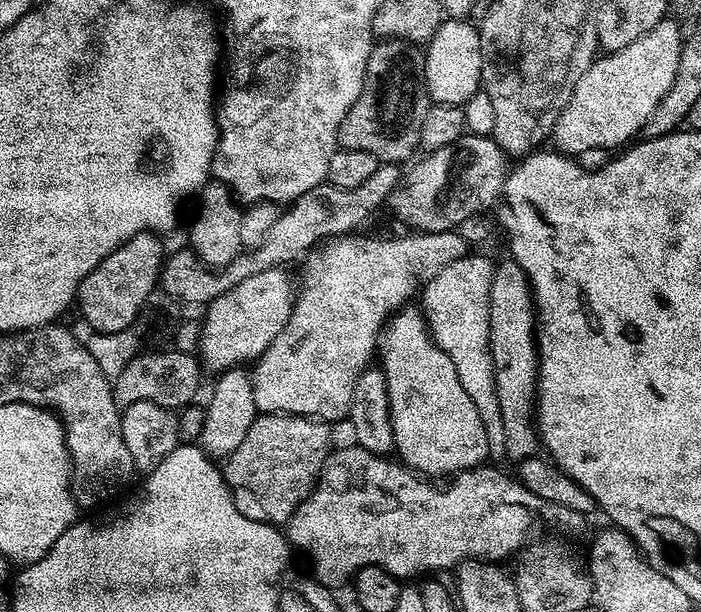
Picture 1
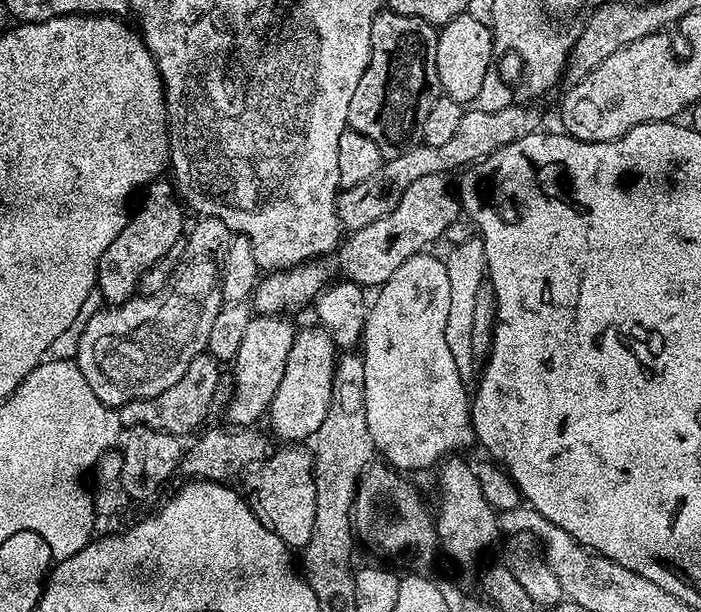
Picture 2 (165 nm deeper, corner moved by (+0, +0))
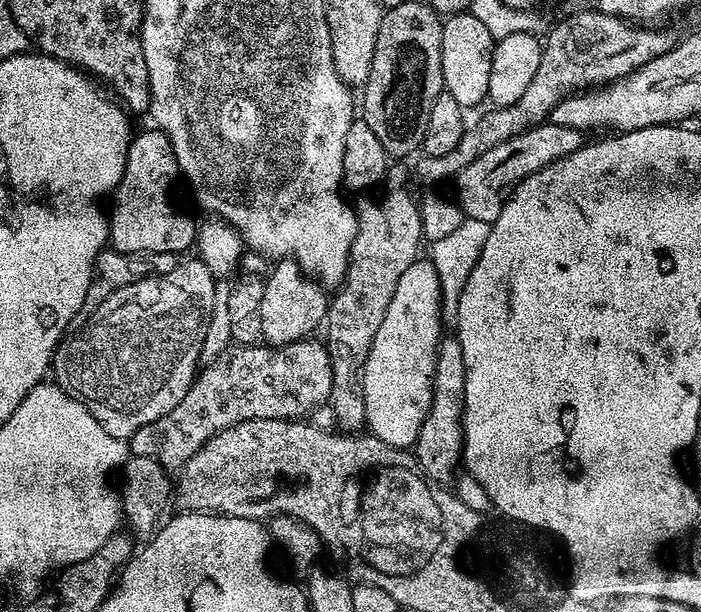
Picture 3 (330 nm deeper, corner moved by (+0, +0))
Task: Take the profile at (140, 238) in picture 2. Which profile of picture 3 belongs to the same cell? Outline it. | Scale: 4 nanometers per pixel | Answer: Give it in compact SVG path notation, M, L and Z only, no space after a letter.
M148 126L145 132L137 131L128 143L128 157L120 185L114 190L112 212L110 211L110 244L120 252L174 252L183 254L197 243L197 221L192 221L186 213L180 212L178 205L172 201L172 191L176 188L176 180L181 179L178 158L174 154L174 146L170 146L170 138L155 126Z

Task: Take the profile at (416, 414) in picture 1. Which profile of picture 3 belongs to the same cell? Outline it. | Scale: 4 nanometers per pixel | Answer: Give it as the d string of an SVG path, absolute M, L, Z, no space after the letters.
M417 258L409 266L402 278L398 278L398 290L394 290L394 298L390 298L390 306L386 310L386 318L382 318L382 326L374 334L374 342L370 346L370 358L366 358L366 370L364 371L364 397L366 398L366 428L371 435L376 436L382 442L386 442L395 448L411 449L418 438L418 430L422 430L422 422L432 405L432 379L434 378L434 366L436 365L436 352L440 349L442 339L442 321L440 318L440 279L438 270L434 270L431 259Z

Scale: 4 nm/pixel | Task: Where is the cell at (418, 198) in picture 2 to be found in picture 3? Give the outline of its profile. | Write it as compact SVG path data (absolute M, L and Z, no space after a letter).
M545 122L532 125L514 138L498 142L498 146L490 146L486 154L478 154L478 158L474 158L470 166L456 173L454 183L456 192L460 195L459 208L467 219L481 220L490 226L498 218L498 214L502 214L504 201L521 180L542 170L550 162L564 158L566 154L574 154L574 150L578 150L581 143L582 134L578 130Z

